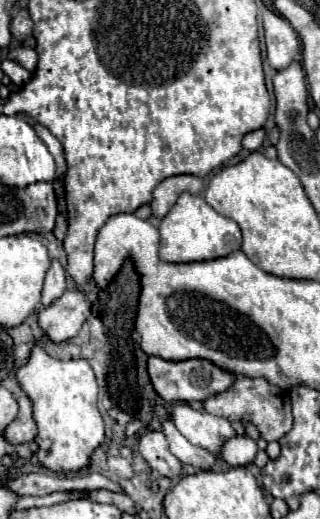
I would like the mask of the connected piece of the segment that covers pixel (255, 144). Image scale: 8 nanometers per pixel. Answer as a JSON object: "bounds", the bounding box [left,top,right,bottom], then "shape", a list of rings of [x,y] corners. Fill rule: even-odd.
{"bounds":[242,130,266,152],"shape":[[[254,130],[254,132],[248,132],[242,140],[242,146],[248,150],[248,152],[256,152],[262,144],[264,144],[264,138],[266,138],[266,132],[264,130]]]}

